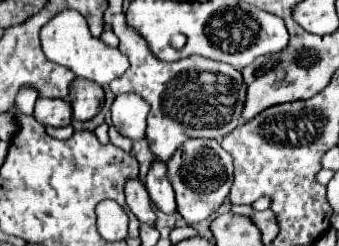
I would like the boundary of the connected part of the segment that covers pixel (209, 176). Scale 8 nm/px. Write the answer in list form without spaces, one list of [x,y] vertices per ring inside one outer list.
[[[186,139],[168,161],[168,181],[176,193],[178,213],[186,219],[186,223],[200,223],[216,213],[230,193],[232,179],[232,157],[214,139]]]

